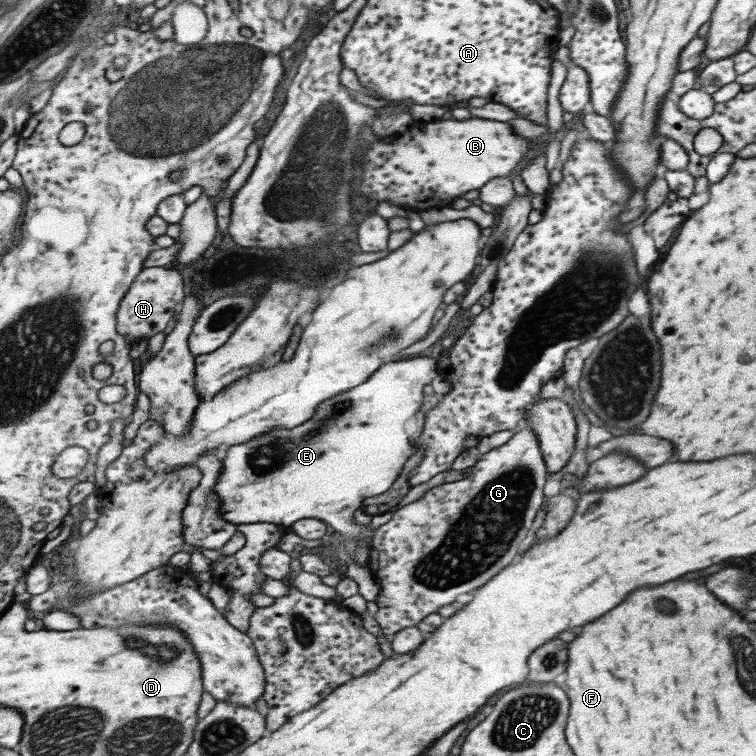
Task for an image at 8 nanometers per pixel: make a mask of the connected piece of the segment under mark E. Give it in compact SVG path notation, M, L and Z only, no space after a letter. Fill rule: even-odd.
M414 356L410 359L401 358L399 361L391 361L383 365L375 374L371 375L371 378L367 380L367 382L352 388L350 391L333 396L331 400L327 400L327 402L323 402L323 404L319 404L315 416L313 416L307 424L301 424L301 426L297 426L297 428L293 428L293 430L287 430L287 428L273 429L272 431L266 432L266 434L256 436L253 440L245 444L229 447L224 459L223 474L220 476L220 481L215 488L215 494L219 496L219 500L221 500L222 503L220 511L224 519L233 522L233 524L273 523L282 525L286 527L286 529L290 529L293 524L303 519L319 519L325 521L335 531L348 539L359 539L360 544L358 545L360 547L355 557L355 563L369 569L370 550L373 545L372 538L374 537L375 531L369 529L368 526L370 524L358 524L358 522L355 522L355 511L362 508L365 500L371 499L372 497L379 497L389 491L394 485L394 482L402 475L406 462L413 454L417 454L417 452L399 452L399 448L393 448L393 442L399 442L399 422L403 422L403 420L415 416L417 412L422 410L424 398L426 398L426 396L423 395L423 390L425 390L427 384L431 384L439 375L441 374L438 367L438 359L435 358Z

